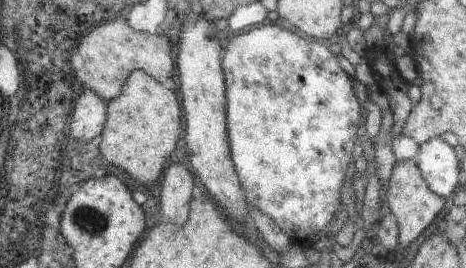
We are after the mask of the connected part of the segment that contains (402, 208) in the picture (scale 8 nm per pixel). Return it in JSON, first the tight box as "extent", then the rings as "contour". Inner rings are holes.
{"extent":[384,159,445,247],"contour":[[[411,159],[398,161],[393,168],[392,176],[384,188],[385,209],[390,210],[396,217],[399,226],[399,247],[408,247],[431,222],[438,217],[437,214],[444,208],[445,200],[438,196],[424,182],[420,169]]]}

